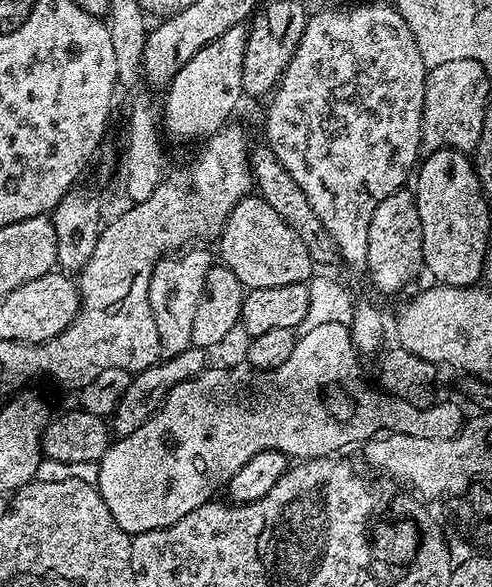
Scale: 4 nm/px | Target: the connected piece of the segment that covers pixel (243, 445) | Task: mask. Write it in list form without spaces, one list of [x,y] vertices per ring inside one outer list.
[[[346,325],[315,326],[304,335],[298,339],[295,350],[291,350],[291,358],[287,358],[283,366],[274,372],[254,371],[253,380],[245,370],[209,366],[199,375],[179,381],[166,393],[161,407],[147,422],[126,431],[122,440],[114,439],[110,443],[97,464],[95,487],[111,512],[111,518],[115,518],[124,532],[136,534],[169,528],[179,522],[179,518],[187,518],[191,510],[210,503],[216,497],[213,495],[220,488],[222,491],[230,478],[256,452],[265,448],[284,452],[289,458],[312,458],[337,454],[348,444],[368,442],[382,430],[436,440],[450,440],[461,432],[463,415],[459,405],[445,400],[442,404],[434,402],[428,408],[416,408],[365,384],[365,376],[361,373],[362,361],[353,348],[353,339]]]

